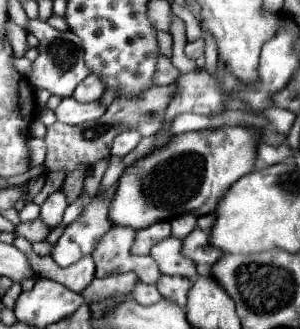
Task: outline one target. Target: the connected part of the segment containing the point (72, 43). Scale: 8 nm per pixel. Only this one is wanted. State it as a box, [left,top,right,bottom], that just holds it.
[27,19,89,99]

